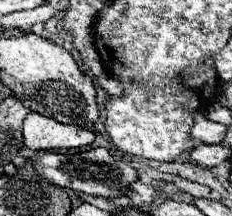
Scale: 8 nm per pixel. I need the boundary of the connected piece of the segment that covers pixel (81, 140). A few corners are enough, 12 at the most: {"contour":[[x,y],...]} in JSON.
{"contour":[[38,112],[24,120],[30,150],[80,148],[94,132]]}

